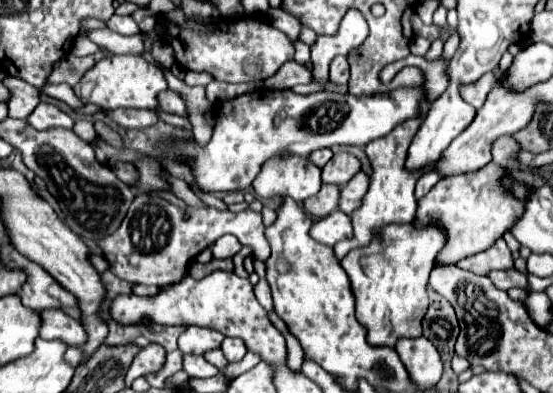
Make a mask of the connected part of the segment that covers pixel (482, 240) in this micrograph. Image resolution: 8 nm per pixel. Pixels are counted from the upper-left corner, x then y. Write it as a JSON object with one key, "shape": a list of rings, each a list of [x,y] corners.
{"shape":[[[489,163],[487,167],[471,173],[471,175],[455,175],[455,179],[441,179],[425,197],[417,203],[417,213],[413,219],[415,229],[423,229],[427,225],[435,225],[445,231],[445,245],[439,251],[435,265],[455,265],[459,259],[471,257],[479,251],[485,251],[499,239],[511,223],[523,211],[523,199],[529,193],[527,185],[513,185],[511,193],[499,183],[507,169],[497,163]]]}

